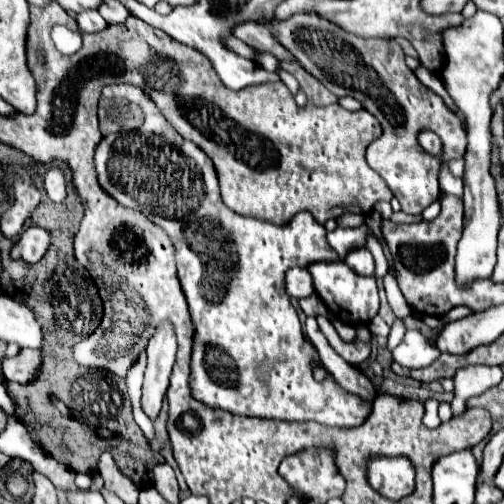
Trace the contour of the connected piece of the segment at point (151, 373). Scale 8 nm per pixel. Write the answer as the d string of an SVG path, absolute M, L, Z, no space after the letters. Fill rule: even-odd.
M162 323L156 329L156 333L148 343L146 353L148 353L148 365L144 373L142 401L144 401L144 411L152 419L158 415L162 407L176 355L176 335L170 323Z

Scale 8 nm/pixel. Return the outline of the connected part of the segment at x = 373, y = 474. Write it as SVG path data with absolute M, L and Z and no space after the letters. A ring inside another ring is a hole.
M376 457L368 463L368 481L388 499L402 499L414 491L414 467L404 457Z

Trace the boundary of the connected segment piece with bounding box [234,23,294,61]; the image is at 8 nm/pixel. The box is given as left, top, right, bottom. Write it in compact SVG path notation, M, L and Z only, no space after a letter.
M242 23L234 29L234 35L238 39L242 39L244 43L256 47L256 49L264 49L268 53L272 53L276 59L280 61L294 61L294 57L290 53L286 53L282 47L282 43L278 43L278 37L274 31L270 31L268 25L260 25L260 23Z

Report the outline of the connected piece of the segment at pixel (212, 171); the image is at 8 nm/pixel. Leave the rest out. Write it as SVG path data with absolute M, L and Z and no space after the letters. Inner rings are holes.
M110 85L102 91L104 97L120 97L138 103L144 109L146 123L142 131L106 135L96 147L94 165L98 183L122 207L140 209L150 221L160 225L172 239L176 249L178 279L188 301L188 311L194 323L190 391L194 399L214 409L224 409L246 417L266 417L284 421L318 419L328 427L358 427L370 415L370 405L360 397L344 391L332 377L322 383L312 377L312 359L318 359L316 349L304 339L296 309L284 291L286 269L312 261L334 261L338 253L326 241L326 229L308 211L298 213L290 223L274 227L270 223L238 217L220 197L216 167L210 157L188 139L182 139L164 119L158 107L132 85ZM206 345L216 345L224 355L206 355Z

